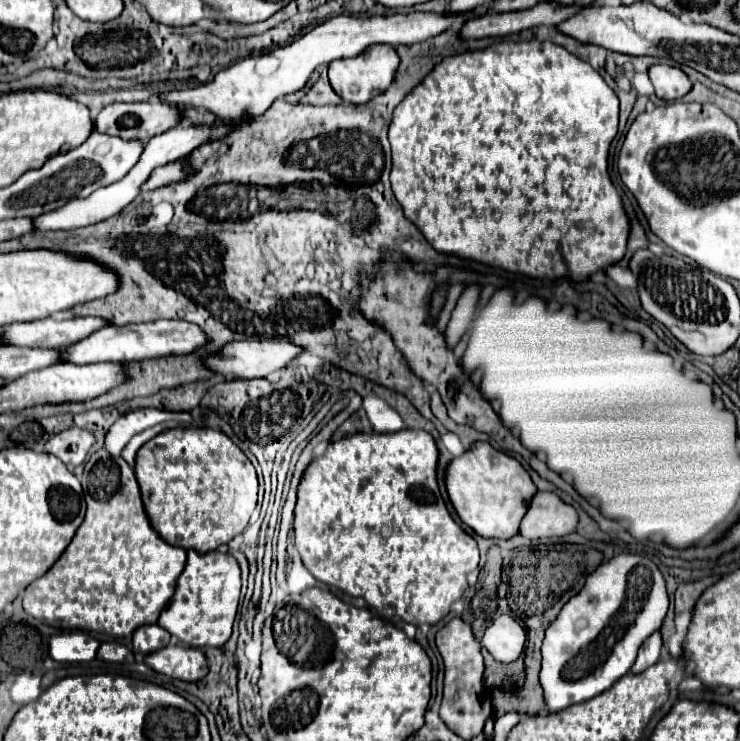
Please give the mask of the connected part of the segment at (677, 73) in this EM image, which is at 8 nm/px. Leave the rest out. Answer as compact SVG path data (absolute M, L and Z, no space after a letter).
M653 65L649 69L649 79L655 87L655 95L663 101L675 101L685 97L693 83L689 81L689 77L679 69L679 67L671 67L671 65Z

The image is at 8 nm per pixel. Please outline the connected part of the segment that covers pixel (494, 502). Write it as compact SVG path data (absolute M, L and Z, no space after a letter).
M475 443L467 453L451 461L447 469L447 493L467 527L481 537L505 541L519 533L519 525L537 487L517 459L493 449L489 443Z

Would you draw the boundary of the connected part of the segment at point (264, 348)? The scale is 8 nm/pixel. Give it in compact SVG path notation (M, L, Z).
M235 341L235 343L227 343L221 353L207 357L205 363L219 375L235 373L241 379L255 379L255 377L267 377L273 371L285 369L303 351L305 351L303 347L297 347L295 343L289 343L289 341Z

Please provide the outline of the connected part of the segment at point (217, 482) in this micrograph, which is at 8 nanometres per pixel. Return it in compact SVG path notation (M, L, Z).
M175 427L147 441L135 459L151 527L169 545L207 553L243 533L257 503L257 475L245 453L219 429Z

